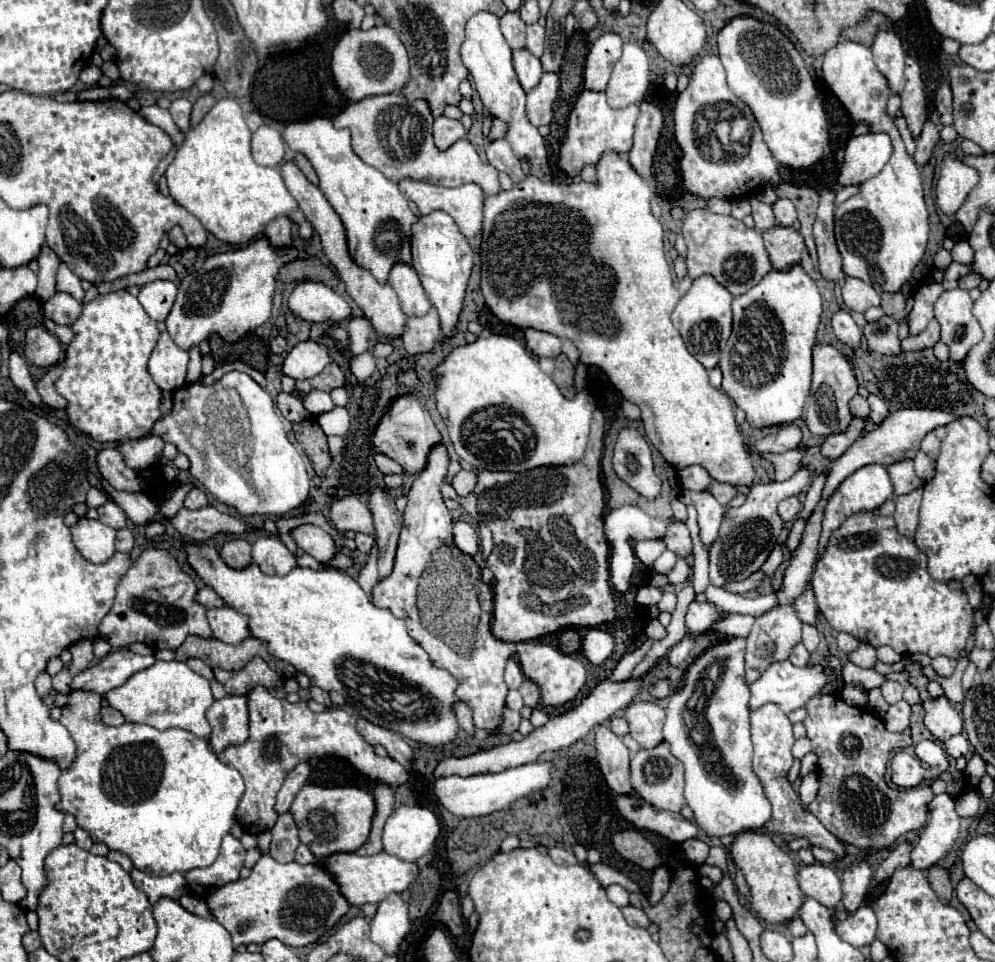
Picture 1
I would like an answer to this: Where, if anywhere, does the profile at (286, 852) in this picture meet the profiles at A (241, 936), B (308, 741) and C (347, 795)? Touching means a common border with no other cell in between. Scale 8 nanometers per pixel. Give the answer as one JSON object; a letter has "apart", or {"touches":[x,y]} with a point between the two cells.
{"A":{"touches":[279,861]},"B":{"touches":[274,822]},"C":{"touches":[296,825]}}

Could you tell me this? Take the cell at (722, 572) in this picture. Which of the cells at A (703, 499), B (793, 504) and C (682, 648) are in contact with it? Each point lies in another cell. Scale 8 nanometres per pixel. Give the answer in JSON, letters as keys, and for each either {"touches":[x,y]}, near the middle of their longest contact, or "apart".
{"A":{"touches":[719,528]},"B":{"touches":[780,502]},"C":"apart"}

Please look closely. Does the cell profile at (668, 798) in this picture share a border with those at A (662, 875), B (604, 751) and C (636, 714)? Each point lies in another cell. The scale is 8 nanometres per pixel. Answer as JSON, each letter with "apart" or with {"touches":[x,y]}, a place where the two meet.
{"A":"apart","B":{"touches":[630,777]},"C":{"touches":[654,746]}}

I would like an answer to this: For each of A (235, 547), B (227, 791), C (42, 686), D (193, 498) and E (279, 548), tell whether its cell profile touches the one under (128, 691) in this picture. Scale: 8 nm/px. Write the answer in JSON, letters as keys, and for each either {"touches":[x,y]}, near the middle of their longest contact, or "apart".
{"A":"apart","B":{"touches":[167,729]},"C":"apart","D":"apart","E":"apart"}

